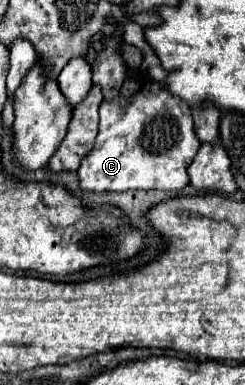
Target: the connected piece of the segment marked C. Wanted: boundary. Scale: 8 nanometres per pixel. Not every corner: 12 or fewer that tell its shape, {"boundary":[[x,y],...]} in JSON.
{"boundary":[[151,77],[101,103],[81,191],[181,191],[191,107]]}

